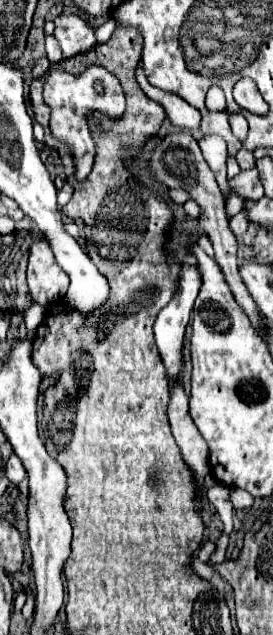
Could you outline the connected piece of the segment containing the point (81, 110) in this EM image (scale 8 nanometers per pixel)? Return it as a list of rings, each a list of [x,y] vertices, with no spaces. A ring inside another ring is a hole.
[[[87,66],[79,76],[69,74],[65,70],[51,70],[47,72],[45,84],[43,84],[43,100],[51,108],[51,124],[49,124],[51,134],[69,148],[69,154],[73,156],[75,178],[83,182],[91,172],[95,150],[97,150],[87,126],[87,116],[93,112],[101,112],[111,120],[119,120],[125,112],[125,96],[121,92],[121,84],[115,78],[115,74],[111,74],[103,66]],[[95,80],[103,82],[105,86],[103,94],[95,92]]]

